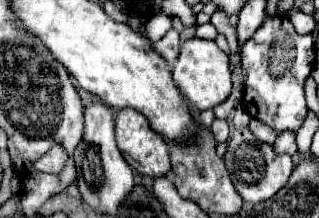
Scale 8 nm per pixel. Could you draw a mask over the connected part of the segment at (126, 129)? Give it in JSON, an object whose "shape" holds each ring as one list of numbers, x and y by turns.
{"shape":[[119,110,115,118,115,142,121,156,135,172,157,178,171,170,165,140,151,130,147,118,137,110]]}

